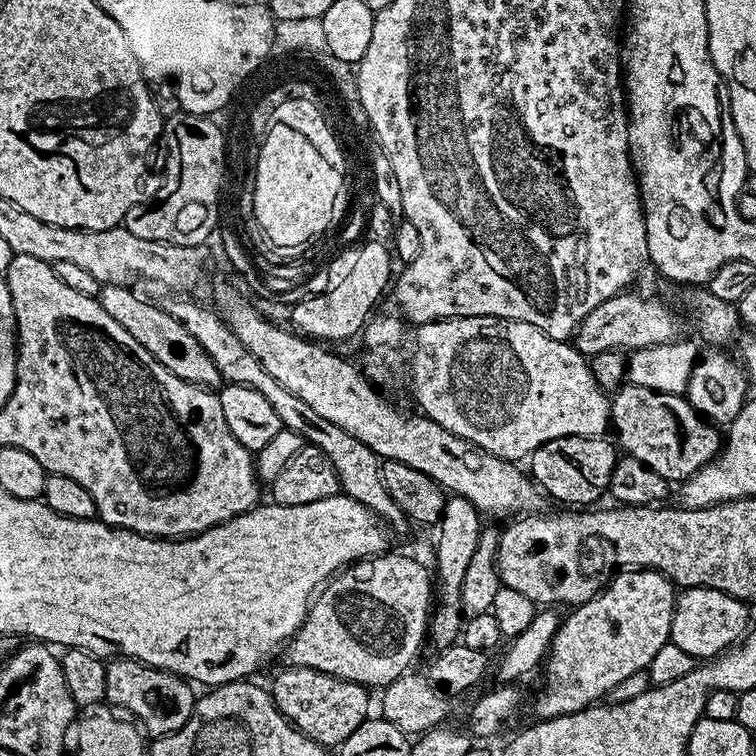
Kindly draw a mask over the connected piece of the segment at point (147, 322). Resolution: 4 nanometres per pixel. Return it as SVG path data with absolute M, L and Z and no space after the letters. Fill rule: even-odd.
M123 284L103 285L98 297L102 310L106 310L106 314L110 314L110 318L114 318L114 322L118 322L118 326L122 326L122 330L134 338L134 342L146 346L146 350L150 350L150 354L154 354L154 358L166 366L166 370L191 384L199 384L209 390L219 389L222 381L218 370L214 362L210 362L210 354L198 346L198 338L194 338L194 334L190 334L190 330L186 330L178 318L166 314L159 303L151 304L150 301L135 296L132 290Z

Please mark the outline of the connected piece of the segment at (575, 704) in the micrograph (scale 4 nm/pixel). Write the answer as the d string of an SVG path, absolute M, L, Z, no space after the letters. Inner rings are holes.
M633 568L617 571L597 596L584 604L575 605L569 611L572 613L561 619L543 661L544 689L536 696L535 719L552 720L555 716L569 716L581 712L583 708L591 708L612 693L622 679L647 670L650 662L654 662L654 654L670 642L677 595L672 581L661 572L655 572L653 568Z

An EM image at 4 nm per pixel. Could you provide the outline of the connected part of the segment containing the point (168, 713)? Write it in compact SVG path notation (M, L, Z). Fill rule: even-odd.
M127 658L109 659L105 663L104 669L106 670L104 694L107 703L109 705L117 704L117 706L112 705L117 709L125 708L129 712L125 713L129 717L135 718L139 727L149 737L169 736L182 730L182 726L186 726L186 722L190 722L198 696L197 693L192 693L193 685L183 676L176 676L173 672L152 668L149 664L139 664L136 660Z

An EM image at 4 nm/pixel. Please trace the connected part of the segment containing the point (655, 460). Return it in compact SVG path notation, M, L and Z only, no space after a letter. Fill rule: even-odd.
M628 382L615 389L610 399L615 443L663 480L683 482L720 455L722 436L716 433L717 425L705 420L683 395L660 393Z

